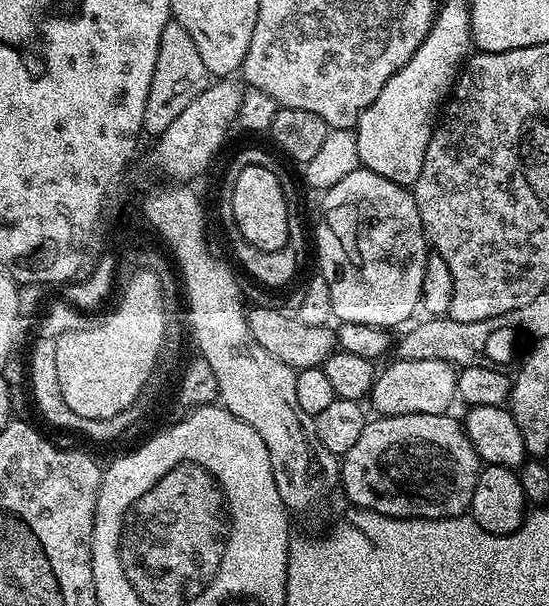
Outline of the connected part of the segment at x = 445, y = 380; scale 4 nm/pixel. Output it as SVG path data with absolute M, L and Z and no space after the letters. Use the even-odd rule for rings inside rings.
M429 358L425 362L409 362L396 359L387 369L376 375L369 403L376 408L379 416L397 414L447 414L452 411L451 403L456 403L455 382L457 369L449 362L437 362Z

